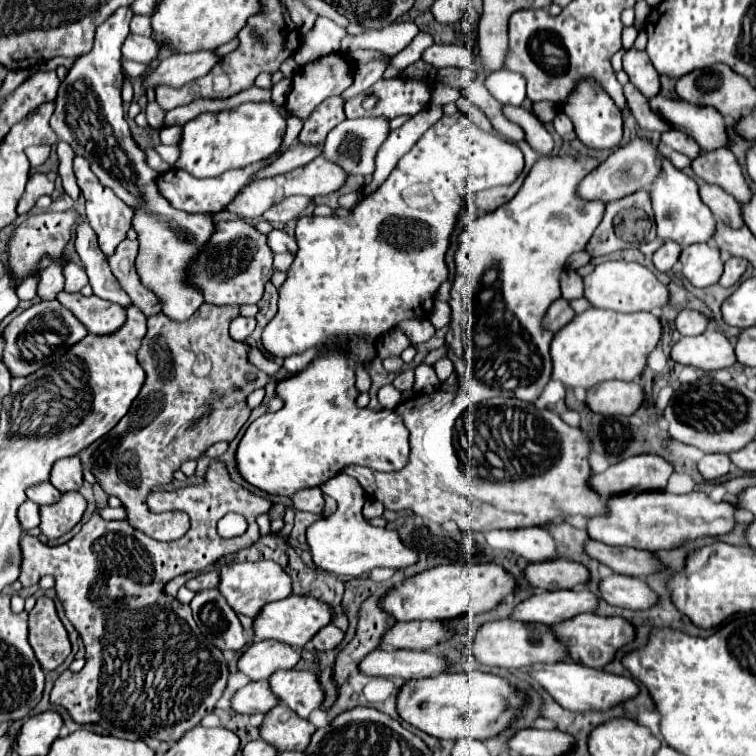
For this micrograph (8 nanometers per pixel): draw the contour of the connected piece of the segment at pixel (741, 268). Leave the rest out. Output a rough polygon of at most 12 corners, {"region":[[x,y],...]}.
{"region":[[730,258],[720,278],[722,288],[734,286],[748,268],[742,258]]}

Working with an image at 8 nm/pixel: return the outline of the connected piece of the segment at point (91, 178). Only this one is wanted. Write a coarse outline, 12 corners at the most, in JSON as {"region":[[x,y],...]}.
{"region":[[74,156],[88,222],[106,256],[132,228],[134,210]]}

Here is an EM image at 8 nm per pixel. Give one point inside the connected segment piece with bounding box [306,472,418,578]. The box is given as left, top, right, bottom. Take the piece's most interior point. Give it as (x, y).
(344, 543)

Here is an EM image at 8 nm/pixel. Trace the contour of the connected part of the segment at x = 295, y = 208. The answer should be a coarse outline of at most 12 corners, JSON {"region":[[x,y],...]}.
{"region":[[284,198],[264,212],[268,222],[290,222],[310,198]]}

